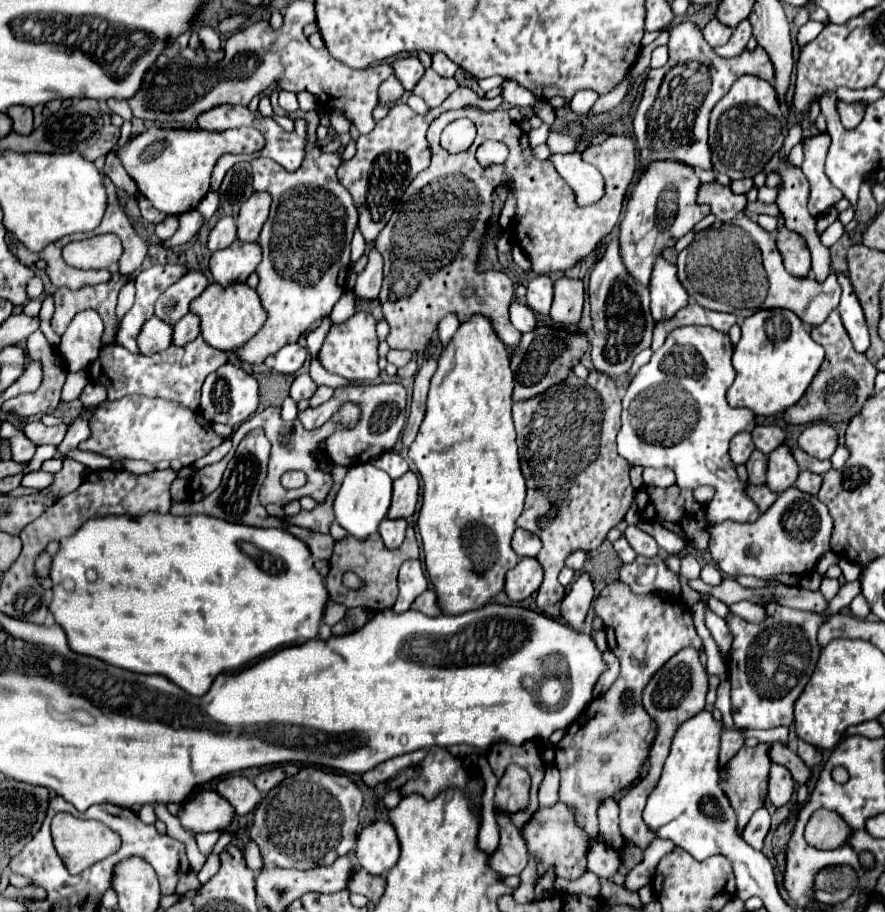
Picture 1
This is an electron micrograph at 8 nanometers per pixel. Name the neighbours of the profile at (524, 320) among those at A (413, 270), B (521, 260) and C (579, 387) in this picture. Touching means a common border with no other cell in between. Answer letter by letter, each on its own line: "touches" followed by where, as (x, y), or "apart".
A: touches (510, 318)
B: apart
C: apart

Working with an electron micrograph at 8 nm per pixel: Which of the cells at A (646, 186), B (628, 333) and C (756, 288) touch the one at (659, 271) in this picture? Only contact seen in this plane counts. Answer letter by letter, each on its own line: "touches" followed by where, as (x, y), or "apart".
A: touches (652, 268)
B: touches (649, 305)
C: touches (682, 284)

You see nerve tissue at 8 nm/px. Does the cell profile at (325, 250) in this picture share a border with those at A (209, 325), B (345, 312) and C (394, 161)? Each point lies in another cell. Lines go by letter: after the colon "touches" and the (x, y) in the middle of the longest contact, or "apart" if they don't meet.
A: touches (262, 326)
B: touches (336, 303)
C: touches (348, 193)

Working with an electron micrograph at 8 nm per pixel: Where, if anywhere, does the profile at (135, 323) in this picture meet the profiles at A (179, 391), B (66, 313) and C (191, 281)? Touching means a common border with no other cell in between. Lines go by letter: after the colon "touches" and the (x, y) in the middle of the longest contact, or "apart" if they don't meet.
A: touches (126, 348)
B: touches (117, 330)
C: touches (166, 289)

